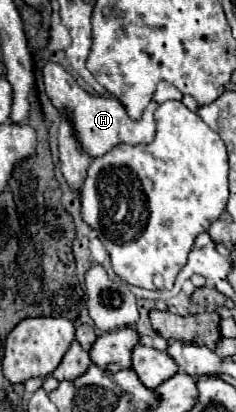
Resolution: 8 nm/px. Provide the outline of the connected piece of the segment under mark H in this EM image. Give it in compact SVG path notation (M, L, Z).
M39 60L41 70L43 70L43 80L45 80L45 90L47 96L53 100L53 106L57 110L71 110L73 112L73 126L77 130L79 142L85 148L85 152L89 156L103 156L105 152L109 152L113 146L117 146L119 142L127 142L127 144L149 144L155 138L155 120L153 120L153 112L159 104L167 102L167 100L181 100L183 94L169 82L159 82L157 92L153 94L151 104L143 110L141 120L131 120L127 110L123 108L123 104L109 96L93 96L87 94L81 86L77 86L77 82L73 80L73 76L69 72L65 72L63 66L51 62L51 60Z

